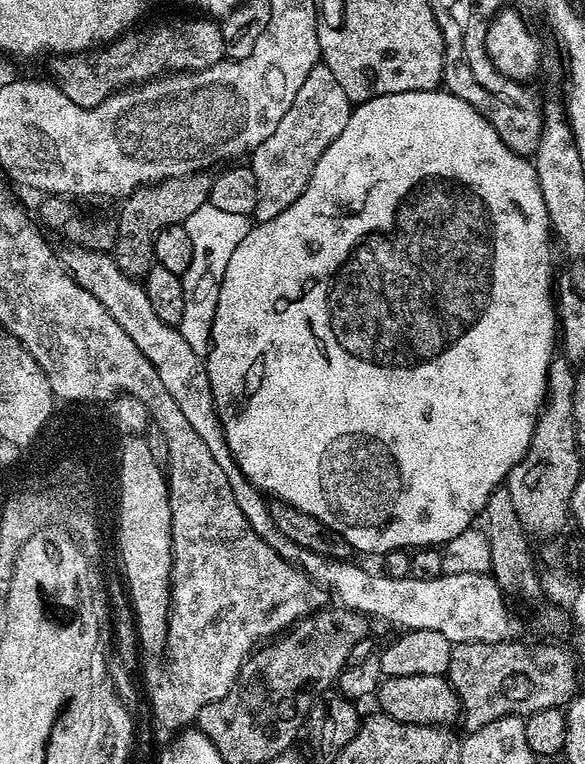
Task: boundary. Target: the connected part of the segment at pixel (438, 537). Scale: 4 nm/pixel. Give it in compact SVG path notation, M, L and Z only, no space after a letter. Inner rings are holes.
M437 90L437 91L435 91L435 92L407 92L407 93L406 93L406 94L386 94L386 95L385 95L385 96L379 96L379 97L378 97L378 98L374 98L374 99L373 99L373 100L367 100L367 102L366 102L366 103L365 103L365 104L357 104L357 105L355 105L355 107L353 107L353 109L352 109L352 113L351 113L351 114L350 114L350 118L349 118L349 119L348 119L348 121L347 121L347 122L346 122L346 130L342 130L342 134L338 134L338 138L334 138L334 142L330 142L330 146L326 146L326 150L325 150L325 151L324 151L324 153L323 153L323 154L322 154L322 158L318 158L318 166L314 166L314 174L313 174L313 175L312 175L312 177L311 177L311 178L310 178L310 182L309 182L309 183L308 183L308 185L307 185L307 186L306 186L306 190L305 190L305 191L304 191L304 193L303 193L303 194L302 194L302 195L301 195L301 196L300 196L300 197L299 197L299 198L298 198L298 199L297 199L297 200L295 200L295 201L294 201L294 203L293 203L293 204L292 204L292 205L290 205L290 207L288 207L288 208L287 208L287 209L286 209L286 210L282 210L282 214L278 214L278 218L274 218L274 219L273 219L273 220L266 220L266 221L263 221L263 223L261 223L261 224L260 224L260 225L259 225L259 226L256 226L256 227L253 227L253 228L252 228L252 229L251 229L251 231L250 231L250 232L249 232L249 233L248 233L248 236L247 236L247 237L246 237L246 238L245 238L245 240L244 240L244 241L242 241L242 243L241 243L241 244L240 244L240 245L239 245L239 246L238 246L238 248L237 248L237 249L236 249L236 250L234 250L234 254L232 254L232 255L231 255L231 257L230 257L230 262L229 262L229 265L228 265L228 267L227 267L227 268L226 268L226 272L225 272L225 274L224 274L224 276L223 276L223 277L222 277L222 278L221 278L221 286L220 286L220 293L219 293L219 294L218 294L218 302L217 302L217 310L216 310L216 312L214 312L214 320L213 320L213 326L212 326L212 340L211 340L211 348L210 348L210 350L209 350L209 352L208 352L208 354L207 354L207 357L206 357L206 365L207 365L207 369L208 369L208 374L209 374L209 382L210 382L210 386L211 386L211 387L212 387L212 388L213 388L213 398L214 398L214 402L215 402L215 403L216 403L216 408L217 408L217 414L218 414L218 418L219 418L219 419L220 419L220 420L222 420L222 421L223 421L223 425L224 425L224 432L225 432L225 440L226 440L226 442L227 442L227 443L228 443L228 446L229 446L229 450L230 450L230 451L231 451L231 452L232 452L232 454L233 454L233 458L234 458L234 459L235 459L235 460L236 460L236 462L237 462L237 466L239 466L239 467L240 467L240 470L241 470L241 472L242 472L242 474L243 474L243 475L244 475L244 476L245 476L245 477L246 477L246 479L248 479L248 482L249 482L249 484L251 484L251 485L252 485L252 487L253 487L253 489L256 489L256 490L259 490L259 491L260 491L260 492L261 492L261 493L264 493L264 494L267 494L267 495L268 495L268 496L269 496L269 497L271 497L271 496L270 496L270 495L272 495L272 496L276 496L276 497L272 497L272 498L275 498L275 499L276 499L276 500L277 500L277 501L280 501L280 502L283 502L283 503L285 503L285 504L288 504L288 505L289 505L289 507L291 507L291 508L296 508L296 509L297 509L297 511L299 511L299 512L301 512L301 513L302 513L302 514L304 514L304 515L306 515L306 516L312 516L312 517L313 517L313 519L315 519L315 520L317 520L317 521L318 521L318 522L322 522L322 523L323 523L323 524L324 524L324 525L325 525L325 526L326 526L326 527L327 527L327 528L329 528L329 529L330 529L330 531L332 531L332 532L334 532L334 533L336 533L336 535L337 535L337 536L340 536L340 537L342 537L342 539L344 539L344 541L346 541L346 543L347 543L347 544L348 544L348 545L349 545L349 546L351 546L351 547L352 547L352 548L353 548L353 549L354 549L354 550L355 550L355 551L356 551L356 552L357 552L357 553L359 553L359 552L380 552L380 553L379 553L379 554L387 554L387 553L390 553L390 552L395 552L395 551L397 551L397 550L408 550L408 549L412 549L412 550L419 550L419 549L422 549L422 548L426 548L426 547L429 547L429 546L447 546L447 545L448 545L448 544L449 544L449 542L451 542L451 540L452 540L452 539L454 539L454 538L458 538L458 536L459 536L459 535L460 535L460 534L462 534L462 533L463 533L463 532L464 532L464 531L466 531L466 530L468 530L468 529L471 529L471 528L472 528L472 527L473 527L473 524L474 524L474 522L472 522L472 519L474 519L474 518L475 518L475 516L476 516L476 515L478 515L478 517L479 517L479 516L480 516L480 515L481 515L481 513L483 513L483 512L484 512L484 511L485 511L485 508L486 508L486 506L487 506L487 502L488 502L488 500L489 500L489 499L490 499L490 497L491 497L491 495L492 495L492 494L494 494L494 492L495 492L495 491L496 491L496 490L497 490L497 488L499 488L499 487L501 487L501 485L503 485L503 484L504 484L504 483L505 483L505 481L507 481L507 479L508 479L508 475L510 475L510 473L512 473L512 469L513 469L513 468L515 468L515 467L516 467L516 465L517 465L517 464L519 464L519 463L520 463L520 461L521 461L521 460L523 460L523 458L524 458L524 455L525 455L525 454L527 454L527 453L528 453L528 447L529 447L529 446L530 446L530 442L531 442L531 441L532 441L532 436L533 436L533 435L534 435L534 434L535 434L535 432L536 432L536 420L537 420L537 419L538 419L538 418L539 418L539 416L540 416L540 411L541 411L541 409L542 409L542 408L543 408L543 407L544 407L544 405L545 405L545 403L546 403L546 397L547 397L547 394L548 394L548 368L549 368L549 366L550 366L550 365L551 365L551 362L552 362L552 360L553 360L553 359L554 359L554 353L555 353L555 352L556 352L556 351L554 351L554 350L555 350L555 348L556 348L556 350L557 350L557 348L558 348L558 317L557 317L557 305L556 305L556 304L555 304L555 303L554 303L554 275L553 275L553 276L552 276L552 248L551 248L551 246L550 246L550 245L548 245L548 236L549 236L549 238L550 238L550 227L549 227L549 221L548 221L548 214L547 214L547 210L546 210L546 203L545 203L545 202L544 202L544 201L543 201L543 198L542 198L542 190L540 190L540 189L539 189L539 180L538 180L538 178L537 178L537 177L536 177L536 169L535 169L535 167L534 167L534 166L533 166L533 163L532 163L532 162L531 162L531 161L530 161L530 160L529 160L529 159L526 159L526 158L525 158L525 157L523 157L523 156L520 156L520 155L518 155L518 153L516 153L516 152L514 152L514 151L512 151L512 150L510 150L510 149L509 149L509 148L508 148L508 147L506 147L506 145L504 145L504 136L503 136L503 135L501 135L501 133L499 133L499 134L498 134L498 133L496 133L496 130L495 130L495 128L494 128L494 127L496 127L496 126L495 126L495 125L494 125L494 124L493 124L493 123L492 123L492 122L491 122L491 121L488 121L488 120L487 120L487 118L485 118L485 116L483 116L483 115L482 115L482 113L480 113L480 112L479 112L479 111L478 111L478 110L474 110L474 109L473 109L473 108L472 108L472 107L470 107L470 105L469 105L469 104L467 104L467 103L466 103L466 102L462 102L462 100L461 100L461 99L460 99L460 98L454 98L454 97L453 97L453 96L451 96L451 94L449 94L449 92L446 92L446 91L443 91L443 90Z

